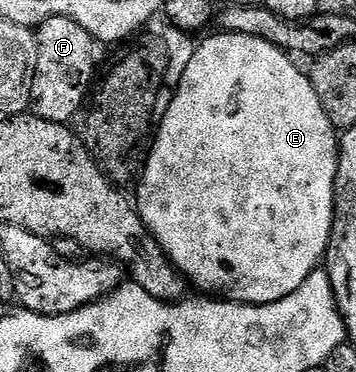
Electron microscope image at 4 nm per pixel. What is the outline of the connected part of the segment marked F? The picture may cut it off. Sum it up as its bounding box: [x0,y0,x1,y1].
[30,17,100,125]

